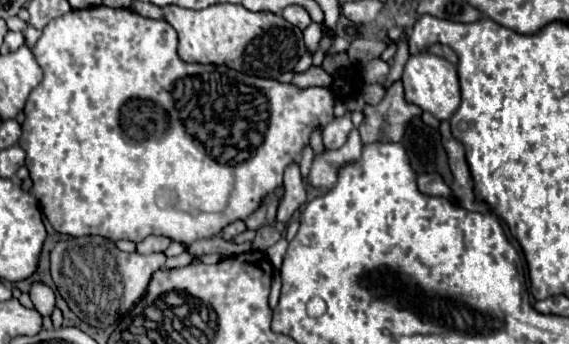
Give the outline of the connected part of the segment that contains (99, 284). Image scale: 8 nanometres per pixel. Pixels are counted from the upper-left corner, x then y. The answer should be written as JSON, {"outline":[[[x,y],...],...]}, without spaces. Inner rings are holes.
{"outline":[[[73,237],[59,241],[49,257],[51,277],[59,295],[81,321],[93,327],[109,327],[123,317],[145,295],[153,273],[163,267],[165,259],[163,253],[123,253],[113,241],[103,237]]]}

